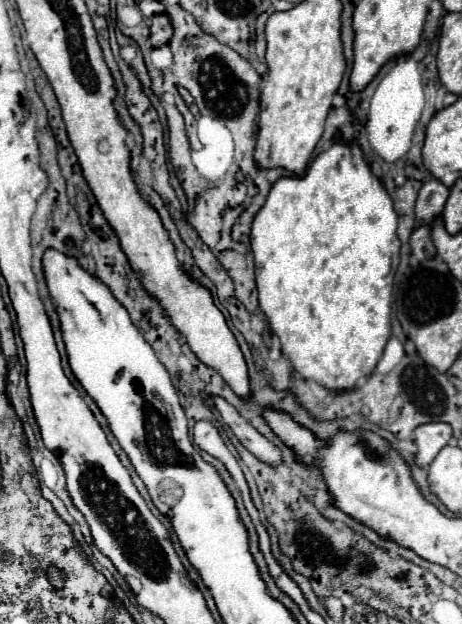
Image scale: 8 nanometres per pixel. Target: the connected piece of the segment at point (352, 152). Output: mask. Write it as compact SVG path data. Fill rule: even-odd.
M340 139L332 143L332 147L324 153L320 153L308 171L302 177L282 177L274 183L270 189L264 207L256 213L254 223L252 223L252 233L250 233L250 245L254 253L254 263L256 263L256 287L258 287L258 305L262 313L268 319L268 325L274 335L278 335L282 343L282 353L288 357L292 363L294 371L306 379L314 381L322 387L328 389L340 389L340 391L350 391L356 387L360 377L366 377L374 371L378 359L384 353L384 347L390 339L390 303L392 303L392 281L394 273L398 269L398 253L400 253L400 241L396 235L396 225L398 217L392 207L392 199L386 193L384 185L380 179L376 179L368 167L368 163L362 159L360 147L358 145L344 145Z

